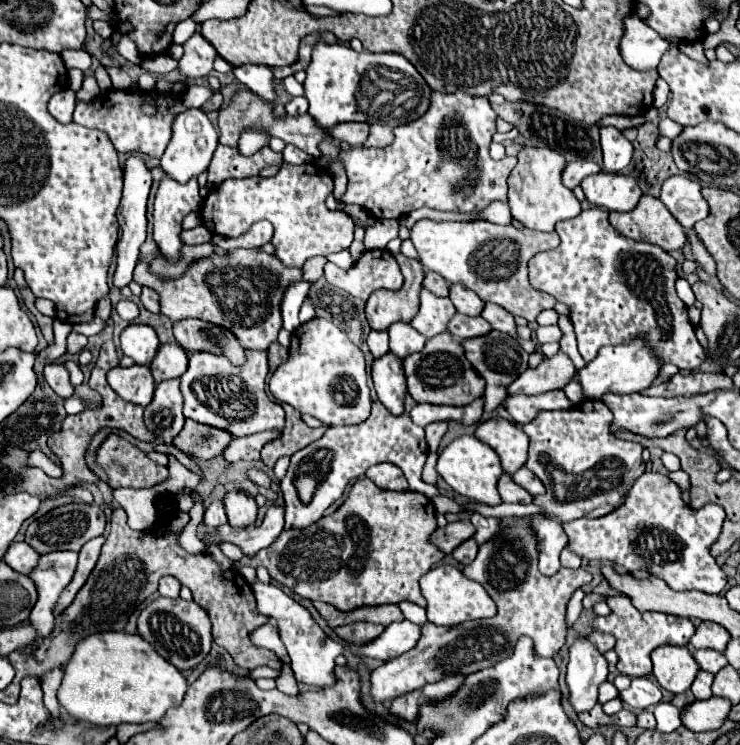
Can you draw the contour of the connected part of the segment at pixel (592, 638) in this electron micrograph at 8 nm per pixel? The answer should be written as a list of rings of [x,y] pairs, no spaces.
[[[591,632],[589,636],[587,636],[587,640],[591,642],[591,644],[595,644],[595,648],[603,654],[603,652],[607,652],[607,650],[611,650],[613,646],[615,646],[615,638],[609,634],[601,634],[601,632]]]

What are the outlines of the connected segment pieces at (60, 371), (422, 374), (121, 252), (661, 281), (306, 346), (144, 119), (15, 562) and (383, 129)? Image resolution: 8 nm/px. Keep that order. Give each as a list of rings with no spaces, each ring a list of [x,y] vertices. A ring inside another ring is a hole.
[[[57,362],[47,364],[45,366],[45,380],[55,390],[57,396],[69,398],[73,394],[73,386],[69,382],[69,372],[65,370],[63,364],[57,364]]]
[[[449,332],[437,334],[435,338],[427,340],[425,348],[417,354],[411,354],[403,360],[405,376],[409,378],[409,394],[415,402],[429,402],[429,404],[453,404],[453,406],[465,406],[477,398],[483,396],[485,380],[473,370],[473,366],[467,362],[463,348],[459,346]]]
[[[129,154],[127,156],[123,182],[125,182],[123,198],[121,198],[119,210],[117,210],[117,220],[119,220],[119,226],[123,230],[123,236],[117,242],[117,268],[115,268],[115,274],[113,274],[113,284],[117,288],[123,288],[123,286],[127,286],[131,282],[135,264],[139,260],[139,246],[143,244],[145,230],[147,230],[145,212],[147,212],[147,198],[149,198],[153,176],[151,176],[151,170],[147,168],[145,158],[141,154]]]
[[[589,208],[575,218],[561,220],[555,228],[561,244],[529,262],[531,286],[569,306],[579,354],[585,362],[591,362],[603,346],[627,344],[641,336],[663,364],[699,370],[707,356],[689,322],[687,306],[675,292],[679,262],[655,244],[623,236],[609,224],[607,214],[607,210]],[[595,260],[601,260],[601,268],[595,266]]]
[[[313,318],[291,334],[289,358],[273,372],[269,390],[275,400],[287,402],[301,414],[311,414],[327,426],[359,424],[371,410],[361,348],[355,346],[333,322],[323,318]]]
[[[189,84],[189,88],[183,92],[183,96],[173,96],[173,94],[163,96],[163,94],[155,92],[155,96],[151,100],[157,104],[157,116],[149,118],[149,116],[141,114],[141,110],[139,110],[145,94],[129,92],[129,90],[111,90],[107,94],[97,96],[91,104],[77,102],[77,108],[73,112],[73,122],[81,124],[85,128],[97,128],[97,130],[105,132],[111,138],[117,152],[141,152],[141,154],[151,154],[151,156],[161,158],[171,140],[173,116],[179,112],[185,112],[187,108],[201,108],[211,96],[213,96],[213,90],[207,86],[199,86],[199,84]]]
[[[13,542],[3,556],[3,562],[21,574],[31,572],[37,566],[37,560],[39,554],[27,542]]]
[[[371,124],[369,130],[369,138],[365,140],[363,146],[367,148],[385,148],[389,142],[393,140],[393,130],[389,126],[381,126],[381,124]]]

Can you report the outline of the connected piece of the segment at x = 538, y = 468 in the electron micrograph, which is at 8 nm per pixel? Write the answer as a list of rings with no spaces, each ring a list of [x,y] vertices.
[[[583,400],[577,404],[577,408],[571,408],[567,412],[539,412],[529,424],[523,426],[523,432],[529,436],[529,460],[527,468],[537,474],[539,480],[545,484],[545,494],[535,496],[533,504],[541,506],[541,514],[529,516],[531,528],[535,532],[537,540],[537,552],[539,552],[539,570],[545,576],[555,574],[559,564],[559,554],[567,546],[567,536],[563,530],[565,522],[571,522],[575,518],[599,518],[609,512],[613,512],[629,492],[631,484],[645,472],[645,462],[641,458],[643,446],[635,442],[617,440],[609,432],[609,424],[613,422],[613,414],[601,400]]]

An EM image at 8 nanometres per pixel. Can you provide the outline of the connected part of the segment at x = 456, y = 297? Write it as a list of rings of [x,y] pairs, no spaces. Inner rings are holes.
[[[453,284],[449,288],[449,298],[455,304],[457,312],[467,314],[467,316],[479,316],[485,306],[483,300],[475,292],[469,292],[469,288],[465,288],[461,284]]]

